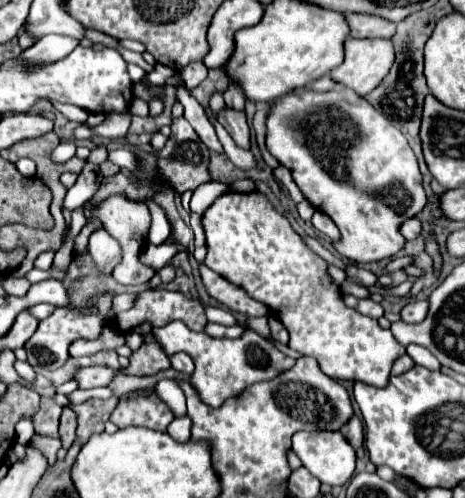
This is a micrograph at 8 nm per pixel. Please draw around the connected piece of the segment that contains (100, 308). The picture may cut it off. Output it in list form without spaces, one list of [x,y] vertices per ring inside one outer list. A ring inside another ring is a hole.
[[[102,294],[94,300],[92,312],[86,316],[80,316],[68,308],[56,308],[56,312],[48,318],[44,318],[38,326],[38,330],[34,332],[34,336],[26,342],[26,352],[28,352],[28,362],[32,366],[44,366],[48,370],[56,370],[62,368],[64,362],[68,360],[68,348],[74,340],[78,338],[86,338],[86,340],[94,340],[100,336],[102,328],[104,328],[104,314],[110,310],[112,306],[112,296],[110,294]]]

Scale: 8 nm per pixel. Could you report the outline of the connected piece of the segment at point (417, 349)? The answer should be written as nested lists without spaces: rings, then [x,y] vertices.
[[[410,344],[406,350],[408,350],[408,356],[410,356],[416,364],[420,364],[420,366],[424,366],[424,368],[428,368],[428,370],[440,370],[440,362],[436,362],[436,358],[434,358],[428,350],[424,350],[422,346]]]

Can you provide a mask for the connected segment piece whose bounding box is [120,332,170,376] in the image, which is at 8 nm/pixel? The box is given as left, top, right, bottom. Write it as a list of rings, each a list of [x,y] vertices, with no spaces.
[[[152,332],[144,336],[146,336],[146,342],[142,344],[140,350],[132,352],[128,368],[120,368],[120,372],[132,374],[132,376],[152,376],[170,368],[170,360],[160,348],[160,344],[152,338]]]

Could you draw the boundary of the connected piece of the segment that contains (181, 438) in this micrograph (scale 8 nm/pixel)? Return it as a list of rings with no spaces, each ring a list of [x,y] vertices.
[[[188,416],[174,418],[169,424],[167,432],[178,442],[186,442],[190,439],[192,421]]]

